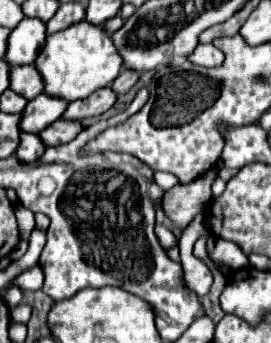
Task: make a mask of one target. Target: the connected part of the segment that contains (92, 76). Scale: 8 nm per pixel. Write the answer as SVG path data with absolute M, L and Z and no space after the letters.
M80 21L64 31L48 35L38 59L34 61L34 67L44 81L44 95L64 97L68 103L84 99L96 89L110 85L118 77L120 65L122 57L112 45L112 39L102 27L96 27L88 21Z

